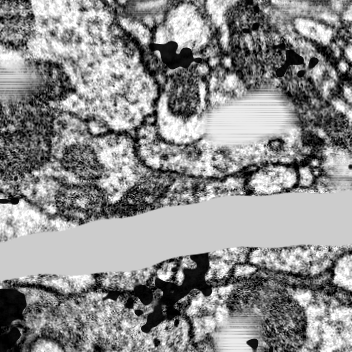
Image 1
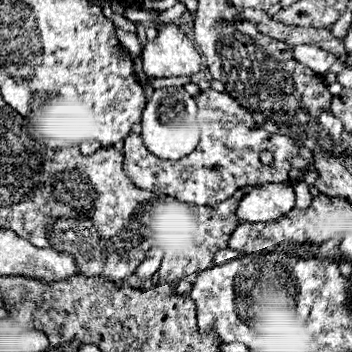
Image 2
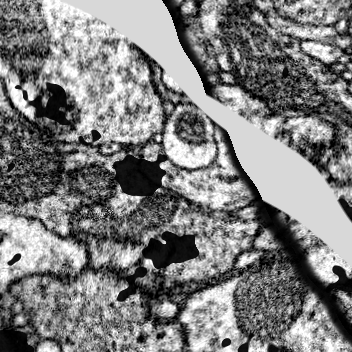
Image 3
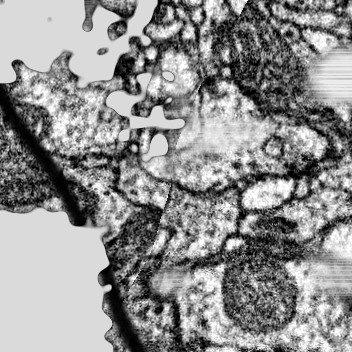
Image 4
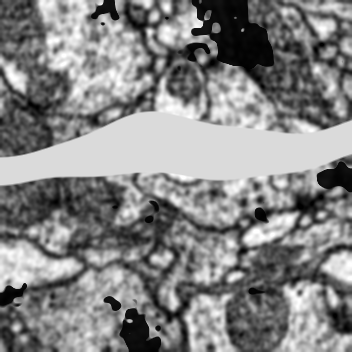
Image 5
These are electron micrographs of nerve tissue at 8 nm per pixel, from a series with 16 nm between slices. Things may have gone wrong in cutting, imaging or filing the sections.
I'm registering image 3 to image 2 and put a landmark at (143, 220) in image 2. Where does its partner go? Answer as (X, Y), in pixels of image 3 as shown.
(152, 208)

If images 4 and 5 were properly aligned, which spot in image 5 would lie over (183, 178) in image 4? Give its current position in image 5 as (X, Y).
(189, 210)

